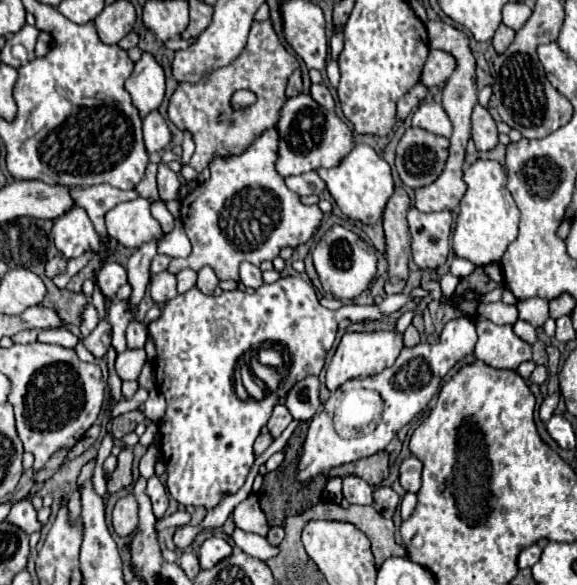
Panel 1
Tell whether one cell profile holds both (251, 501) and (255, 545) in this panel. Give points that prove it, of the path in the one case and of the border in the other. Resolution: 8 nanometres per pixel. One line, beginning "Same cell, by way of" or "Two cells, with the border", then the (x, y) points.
Two cells, with the border (236, 528), (244, 530), (244, 532), (253, 532), (254, 534), (259, 534), (260, 536), (266, 537)

